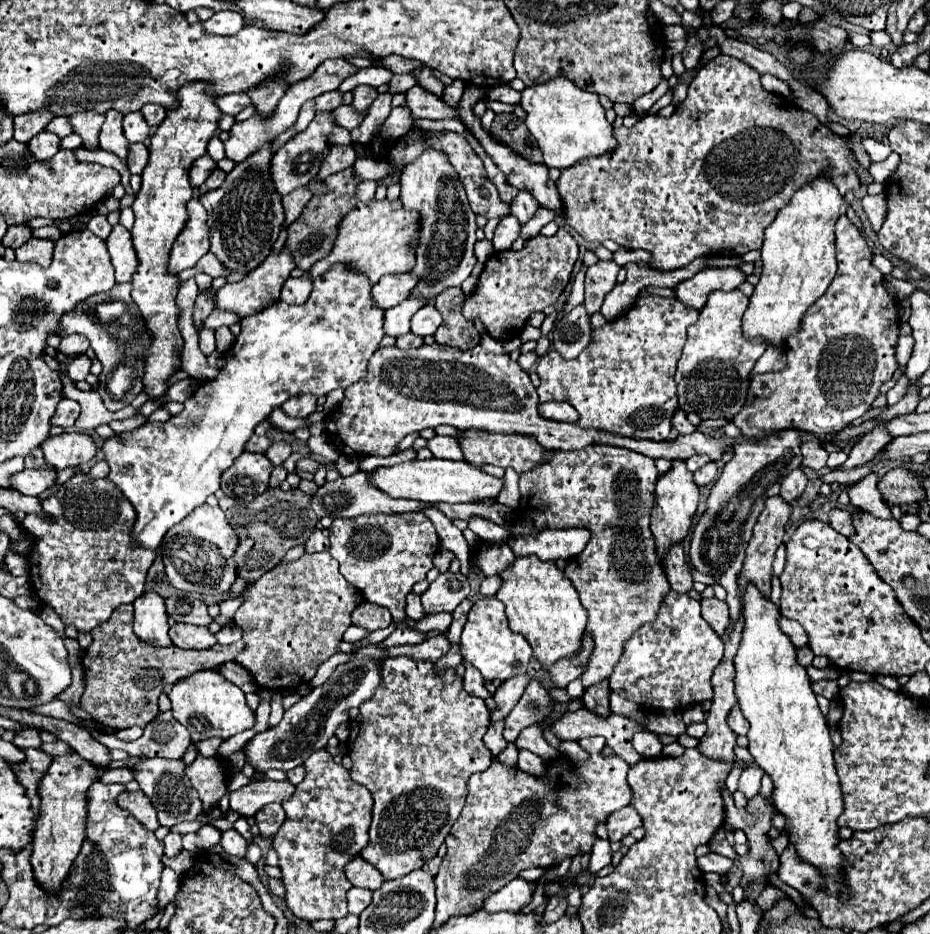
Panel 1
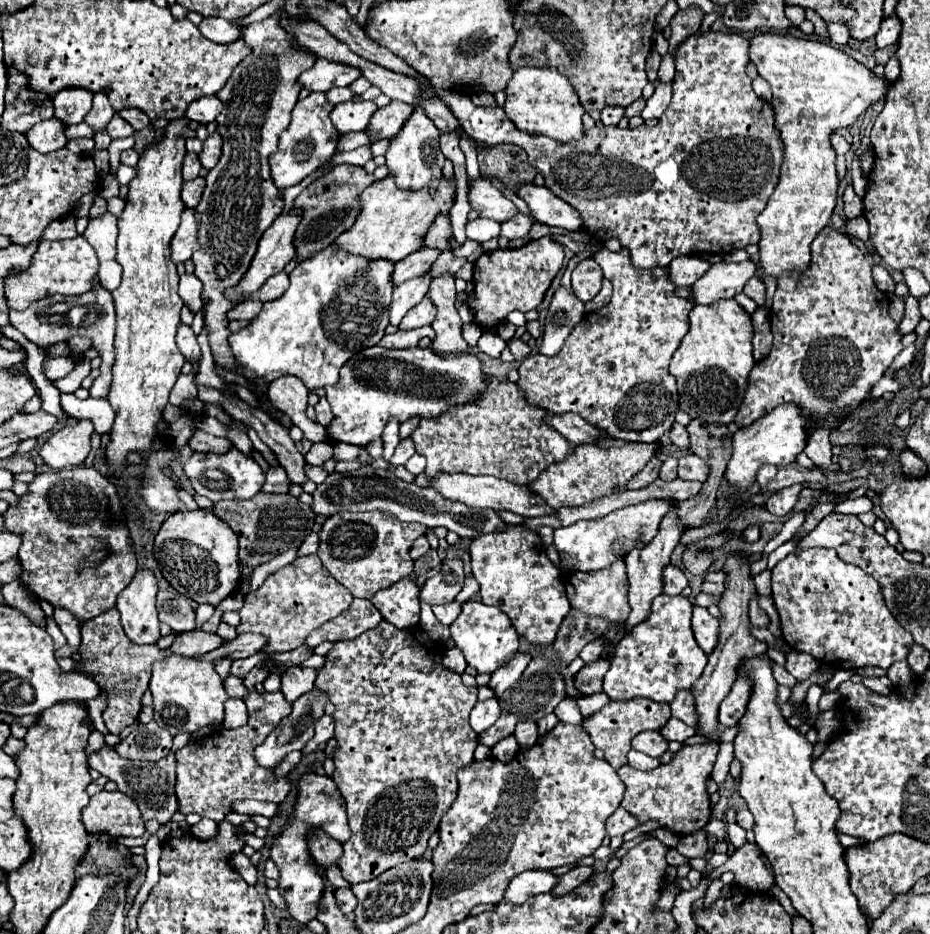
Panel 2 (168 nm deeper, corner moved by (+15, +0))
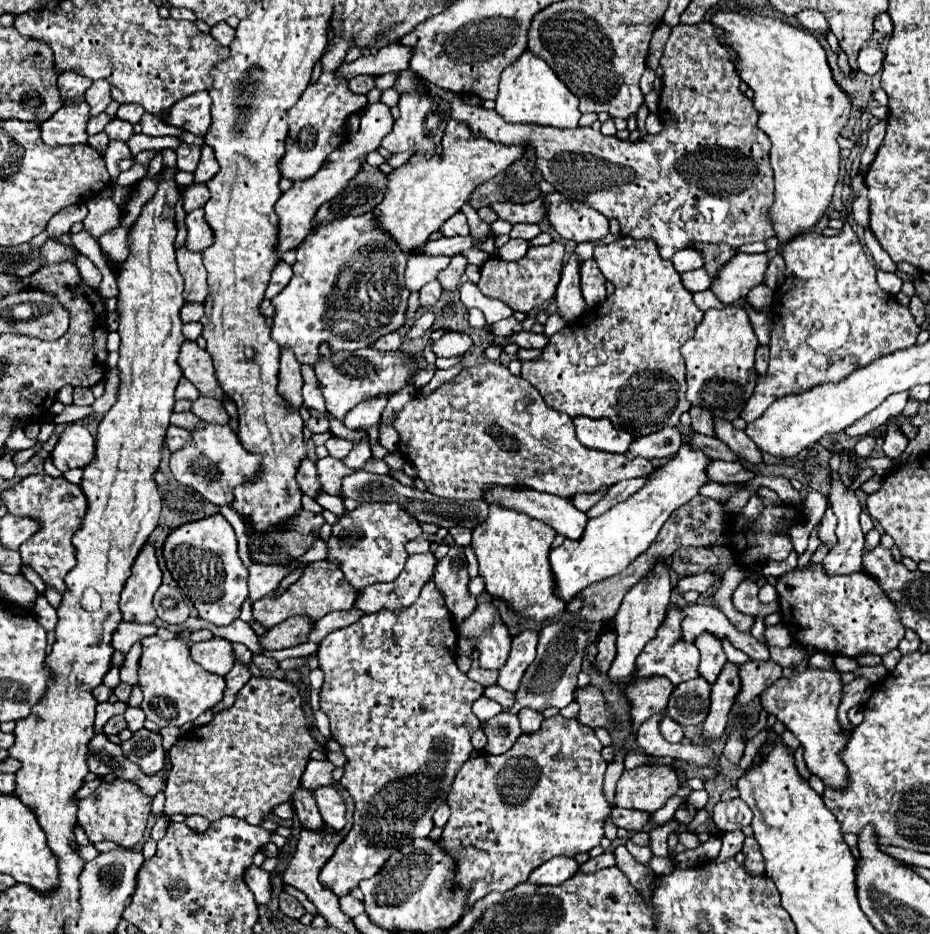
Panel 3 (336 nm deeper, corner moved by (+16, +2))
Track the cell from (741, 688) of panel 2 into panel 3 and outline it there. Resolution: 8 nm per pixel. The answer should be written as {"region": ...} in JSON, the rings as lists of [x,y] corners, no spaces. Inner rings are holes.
{"region":[[[768,660],[768,662],[746,662],[740,666],[740,678],[742,678],[742,690],[736,698],[738,706],[746,706],[750,700],[754,700],[762,690],[766,690],[772,682],[776,682],[782,676],[782,668]]]}

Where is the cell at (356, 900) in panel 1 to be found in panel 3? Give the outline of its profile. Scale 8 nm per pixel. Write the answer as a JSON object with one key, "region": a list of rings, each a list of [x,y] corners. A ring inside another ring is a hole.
{"region":[[[348,894],[348,896],[340,898],[340,910],[344,910],[344,914],[348,914],[348,918],[356,918],[358,914],[364,912],[364,904]]]}

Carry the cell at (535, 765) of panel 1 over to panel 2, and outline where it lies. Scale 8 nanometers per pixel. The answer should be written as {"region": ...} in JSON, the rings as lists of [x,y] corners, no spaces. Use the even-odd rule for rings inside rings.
{"region":[[[509,736],[509,738],[505,738],[505,740],[501,740],[499,744],[493,746],[493,756],[499,762],[513,760],[513,756],[517,756],[517,752],[519,752],[519,744],[517,744],[515,736]]]}

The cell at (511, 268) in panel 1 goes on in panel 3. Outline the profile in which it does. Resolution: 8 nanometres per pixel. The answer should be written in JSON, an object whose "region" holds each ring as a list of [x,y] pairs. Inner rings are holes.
{"region":[[[550,242],[548,246],[528,248],[526,256],[514,262],[504,262],[500,258],[488,258],[484,266],[480,268],[482,278],[478,282],[478,288],[484,296],[502,300],[514,312],[528,314],[530,310],[542,306],[546,300],[554,296],[558,280],[560,280],[560,272],[562,272],[562,258],[564,258],[562,242]]]}

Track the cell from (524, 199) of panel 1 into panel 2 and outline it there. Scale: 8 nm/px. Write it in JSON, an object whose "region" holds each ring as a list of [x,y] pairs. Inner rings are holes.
{"region":[[[517,212],[517,216],[513,216],[513,220],[505,220],[501,224],[501,236],[513,240],[513,238],[523,238],[529,234],[533,226],[533,218],[529,214]]]}

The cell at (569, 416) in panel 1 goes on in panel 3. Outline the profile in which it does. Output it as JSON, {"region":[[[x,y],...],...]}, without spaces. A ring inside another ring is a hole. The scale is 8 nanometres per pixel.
{"region":[[[578,416],[574,420],[576,426],[576,436],[578,440],[594,450],[606,450],[606,452],[616,452],[616,454],[624,454],[630,446],[630,442],[634,440],[632,434],[628,434],[626,430],[616,430],[612,426],[612,422],[608,422],[608,418],[600,418],[600,420],[592,420],[586,416]]]}

